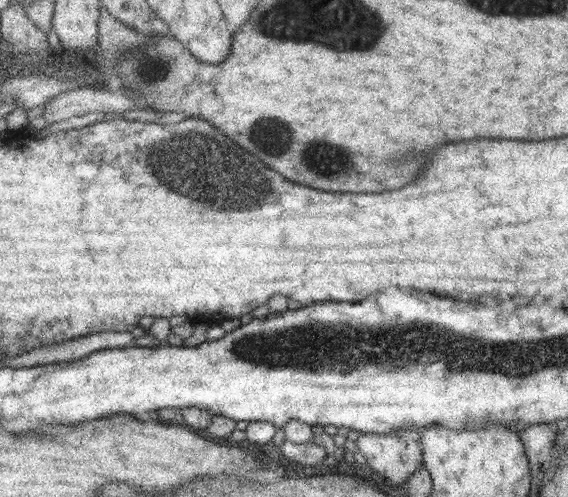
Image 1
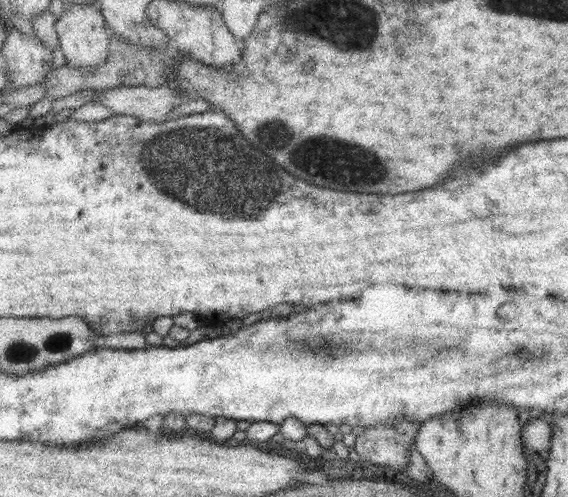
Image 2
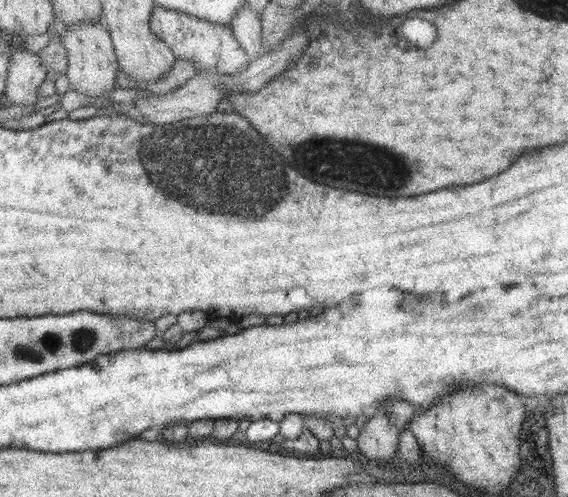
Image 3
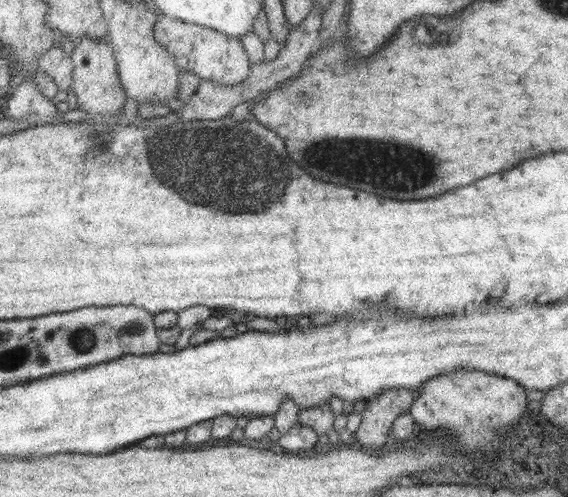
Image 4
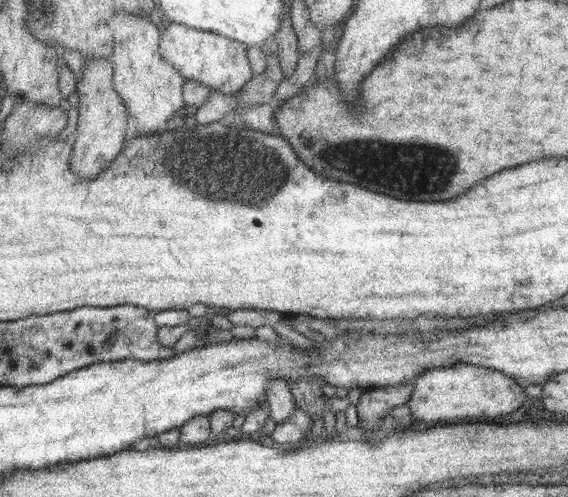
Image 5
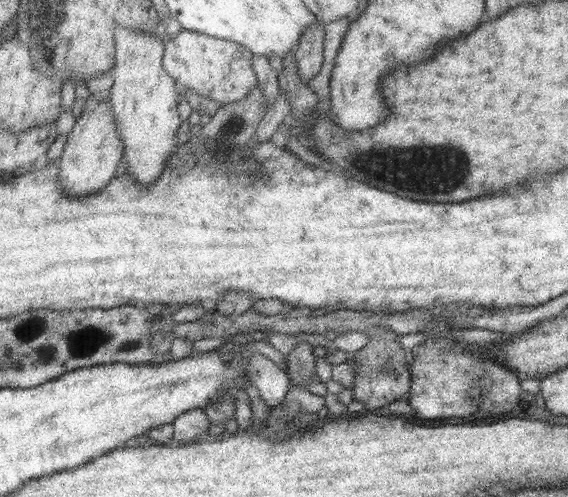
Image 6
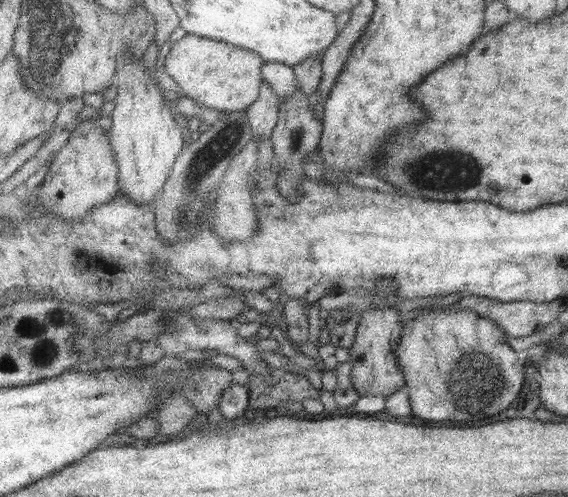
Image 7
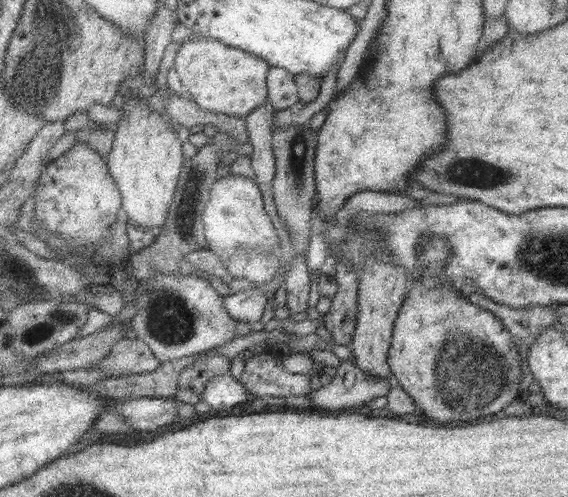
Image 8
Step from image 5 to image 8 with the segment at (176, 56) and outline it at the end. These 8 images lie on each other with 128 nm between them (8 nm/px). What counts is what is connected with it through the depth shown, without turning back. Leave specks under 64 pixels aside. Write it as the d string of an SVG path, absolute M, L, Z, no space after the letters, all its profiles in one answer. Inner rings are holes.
M197 38L197 40L184 41L181 50L177 52L174 68L179 74L183 89L188 90L191 98L195 99L203 110L246 118L255 108L265 104L269 98L267 74L269 74L271 66L272 64L267 62L267 59L251 54L242 48L225 44L217 39Z

